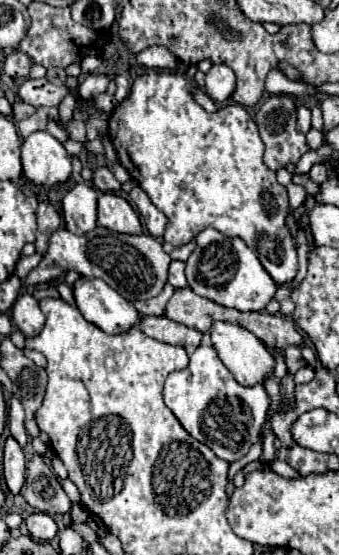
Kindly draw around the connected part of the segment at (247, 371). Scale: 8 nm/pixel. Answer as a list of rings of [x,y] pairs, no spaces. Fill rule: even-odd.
[[[216,320],[210,326],[210,340],[212,346],[216,348],[220,360],[224,362],[224,366],[230,370],[230,374],[242,384],[242,386],[254,386],[256,382],[262,382],[266,374],[270,374],[274,370],[274,358],[270,356],[270,352],[266,350],[266,346],[246,328],[238,326],[238,324],[230,324],[230,322],[222,322]]]

